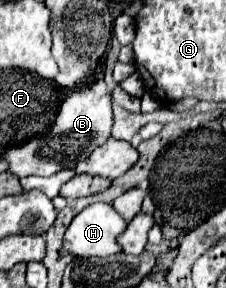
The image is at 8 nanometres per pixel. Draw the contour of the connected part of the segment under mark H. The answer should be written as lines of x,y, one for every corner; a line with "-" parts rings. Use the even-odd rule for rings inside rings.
95,202
73,218
63,236
63,248
79,258
105,258
117,254
121,248
115,238
125,226
127,222
111,204

